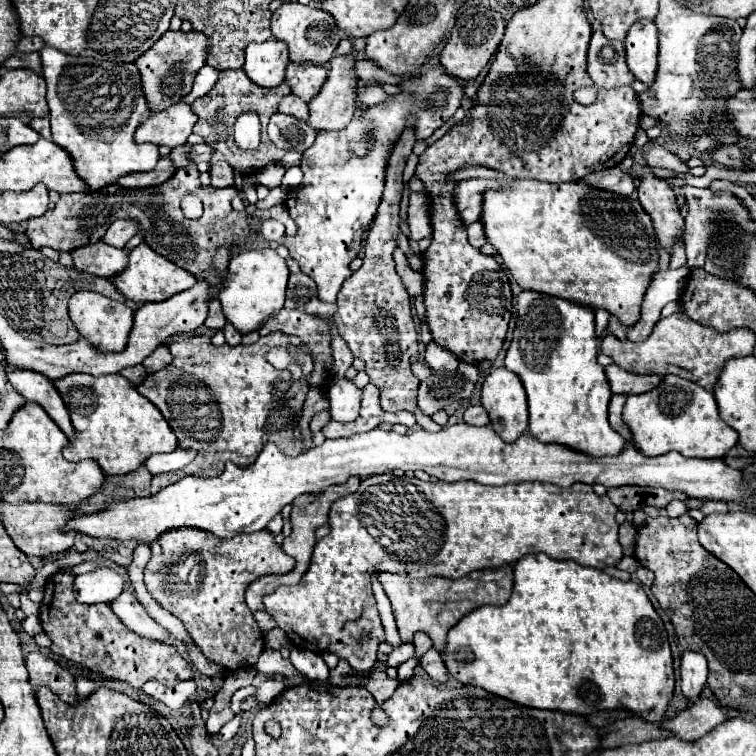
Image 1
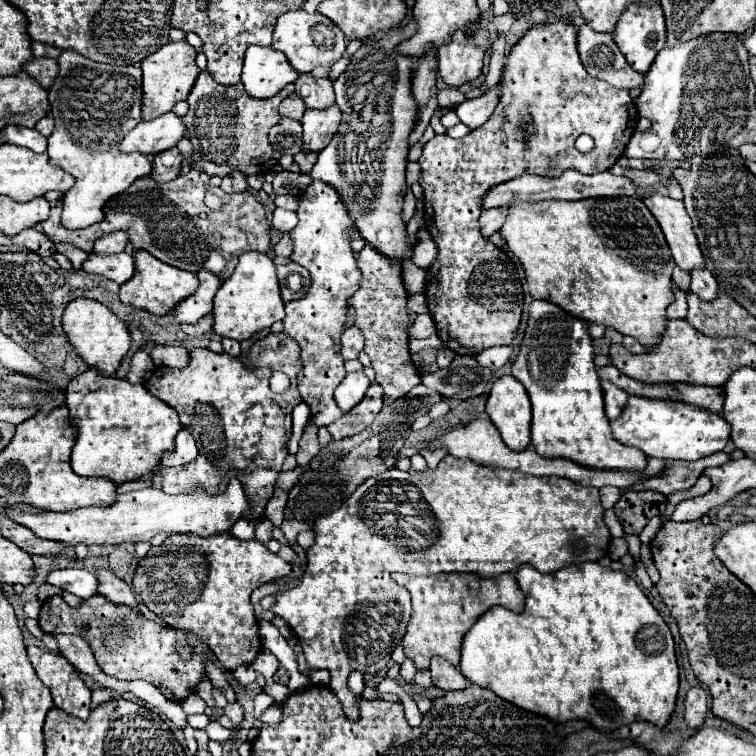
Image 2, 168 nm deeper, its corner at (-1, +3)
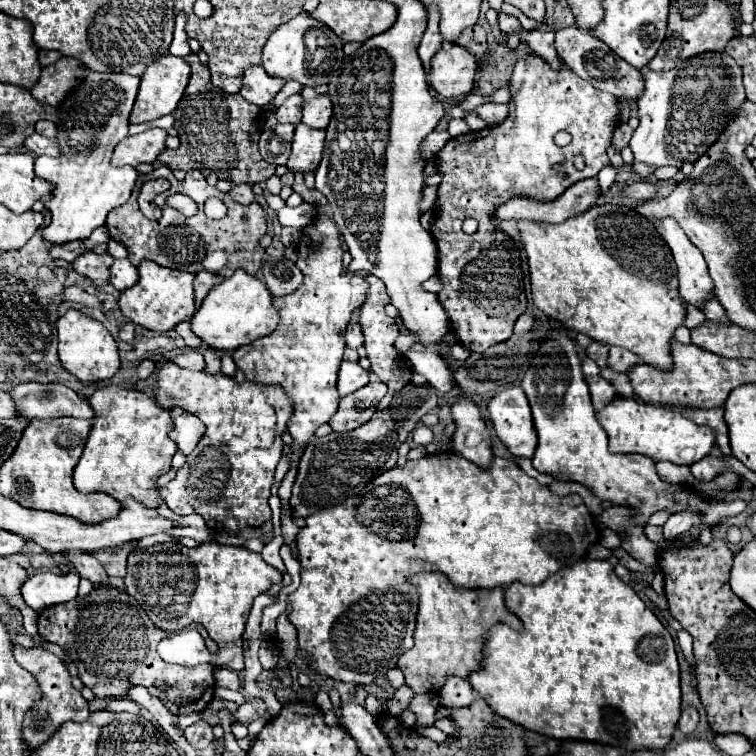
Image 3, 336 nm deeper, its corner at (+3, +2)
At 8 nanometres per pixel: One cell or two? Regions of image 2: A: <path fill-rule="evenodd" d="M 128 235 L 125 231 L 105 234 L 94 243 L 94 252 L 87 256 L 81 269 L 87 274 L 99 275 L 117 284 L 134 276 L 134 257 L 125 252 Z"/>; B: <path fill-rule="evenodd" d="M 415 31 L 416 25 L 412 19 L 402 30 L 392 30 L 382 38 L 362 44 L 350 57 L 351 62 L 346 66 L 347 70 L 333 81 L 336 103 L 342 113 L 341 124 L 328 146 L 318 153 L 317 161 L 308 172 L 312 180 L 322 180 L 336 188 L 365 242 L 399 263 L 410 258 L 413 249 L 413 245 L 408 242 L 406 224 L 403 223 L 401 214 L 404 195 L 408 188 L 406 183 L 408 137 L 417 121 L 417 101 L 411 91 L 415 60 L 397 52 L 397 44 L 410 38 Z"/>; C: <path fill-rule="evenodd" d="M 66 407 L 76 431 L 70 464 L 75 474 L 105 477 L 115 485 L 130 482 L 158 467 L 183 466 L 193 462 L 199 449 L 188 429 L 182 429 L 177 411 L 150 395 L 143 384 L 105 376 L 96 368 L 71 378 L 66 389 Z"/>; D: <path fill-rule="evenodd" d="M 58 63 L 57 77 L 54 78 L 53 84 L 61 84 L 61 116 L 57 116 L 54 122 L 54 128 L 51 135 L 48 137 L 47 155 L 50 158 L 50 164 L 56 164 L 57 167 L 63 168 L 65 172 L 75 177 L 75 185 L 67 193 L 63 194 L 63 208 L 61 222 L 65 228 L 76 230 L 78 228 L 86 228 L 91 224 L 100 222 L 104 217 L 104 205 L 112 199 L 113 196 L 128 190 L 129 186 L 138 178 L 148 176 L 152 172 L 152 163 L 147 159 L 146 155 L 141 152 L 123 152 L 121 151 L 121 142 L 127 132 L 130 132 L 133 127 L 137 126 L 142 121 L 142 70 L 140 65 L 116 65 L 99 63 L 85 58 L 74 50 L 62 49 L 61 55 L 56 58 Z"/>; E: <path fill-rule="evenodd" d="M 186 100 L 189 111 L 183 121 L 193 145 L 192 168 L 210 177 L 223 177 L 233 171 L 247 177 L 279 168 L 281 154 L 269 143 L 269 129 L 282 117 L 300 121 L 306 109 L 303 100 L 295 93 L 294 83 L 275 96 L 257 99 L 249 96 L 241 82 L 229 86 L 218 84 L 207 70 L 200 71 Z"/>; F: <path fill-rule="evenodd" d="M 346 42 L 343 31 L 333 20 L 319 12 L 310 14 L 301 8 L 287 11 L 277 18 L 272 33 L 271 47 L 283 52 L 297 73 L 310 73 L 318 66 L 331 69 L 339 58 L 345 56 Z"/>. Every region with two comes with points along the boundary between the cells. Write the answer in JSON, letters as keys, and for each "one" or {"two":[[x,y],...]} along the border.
{"A":{"two":[[123,251],[113,253],[94,252]]},"B":"one","C":{"two":[[182,429],[174,438],[174,447],[161,456],[159,460],[160,466]]},"D":"one","E":{"two":[[294,93],[291,92],[279,104],[277,111],[282,116]]},"F":"one"}

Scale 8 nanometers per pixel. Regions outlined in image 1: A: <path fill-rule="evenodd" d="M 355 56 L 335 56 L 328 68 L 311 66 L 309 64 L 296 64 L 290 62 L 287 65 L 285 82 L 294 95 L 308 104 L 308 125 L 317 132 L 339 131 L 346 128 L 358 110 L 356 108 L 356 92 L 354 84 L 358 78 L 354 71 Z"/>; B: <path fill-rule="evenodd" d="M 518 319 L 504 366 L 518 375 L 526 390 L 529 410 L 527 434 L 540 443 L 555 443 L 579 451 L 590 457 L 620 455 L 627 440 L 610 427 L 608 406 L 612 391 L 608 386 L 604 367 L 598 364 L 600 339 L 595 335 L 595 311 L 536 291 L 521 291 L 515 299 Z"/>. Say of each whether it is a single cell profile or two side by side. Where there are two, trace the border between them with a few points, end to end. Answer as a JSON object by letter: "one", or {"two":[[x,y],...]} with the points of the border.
{"A":{"two":[[328,68],[327,78],[318,93],[307,103]]},"B":"one"}

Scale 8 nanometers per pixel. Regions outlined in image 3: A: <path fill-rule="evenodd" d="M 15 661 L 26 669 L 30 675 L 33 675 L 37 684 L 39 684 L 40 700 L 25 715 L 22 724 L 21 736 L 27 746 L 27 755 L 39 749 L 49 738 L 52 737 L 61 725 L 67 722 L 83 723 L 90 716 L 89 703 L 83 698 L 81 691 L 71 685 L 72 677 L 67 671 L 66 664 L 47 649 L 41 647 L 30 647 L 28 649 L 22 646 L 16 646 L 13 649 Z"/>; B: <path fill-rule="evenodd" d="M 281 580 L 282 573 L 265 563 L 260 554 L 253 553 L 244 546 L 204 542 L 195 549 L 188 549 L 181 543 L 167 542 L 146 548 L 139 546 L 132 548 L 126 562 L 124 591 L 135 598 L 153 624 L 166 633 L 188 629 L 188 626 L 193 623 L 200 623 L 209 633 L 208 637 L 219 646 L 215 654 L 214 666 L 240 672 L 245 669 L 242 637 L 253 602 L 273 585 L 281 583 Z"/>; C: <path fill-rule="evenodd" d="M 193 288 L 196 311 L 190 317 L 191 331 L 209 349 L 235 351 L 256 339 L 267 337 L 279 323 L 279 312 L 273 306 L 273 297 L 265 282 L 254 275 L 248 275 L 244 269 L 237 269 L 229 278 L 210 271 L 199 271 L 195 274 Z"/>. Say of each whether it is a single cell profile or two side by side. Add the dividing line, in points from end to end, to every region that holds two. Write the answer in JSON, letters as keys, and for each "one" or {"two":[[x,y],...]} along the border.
{"A":"one","B":"one","C":{"two":[[224,279],[216,283],[206,293],[200,305],[196,308]]}}

